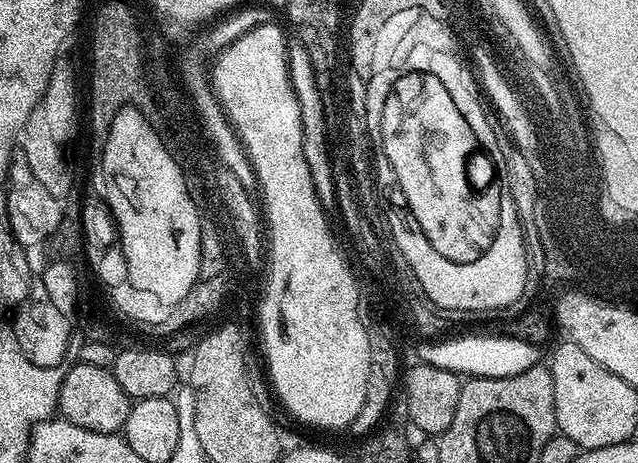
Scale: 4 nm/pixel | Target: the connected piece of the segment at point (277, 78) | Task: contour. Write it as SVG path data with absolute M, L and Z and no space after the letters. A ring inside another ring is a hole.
M275 22L262 24L242 37L238 37L233 44L221 50L216 55L216 64L210 67L210 84L215 96L227 115L227 120L236 133L237 139L244 149L249 162L252 164L255 178L260 183L260 195L264 198L262 215L268 218L266 231L266 282L264 287L268 290L266 301L259 305L262 309L262 317L258 321L260 335L264 338L264 355L268 358L268 375L284 402L284 407L296 419L309 423L312 427L344 427L351 428L354 417L358 417L364 399L364 376L370 375L370 368L366 365L366 349L368 339L364 339L364 331L360 331L360 319L356 319L356 291L352 291L352 279L344 275L344 263L340 263L340 255L332 251L332 239L328 239L328 231L324 231L324 219L320 219L320 207L316 207L316 199L312 198L312 183L308 183L308 171L304 171L306 155L300 155L301 146L304 142L302 133L302 117L298 97L294 93L291 81L288 80L288 44L289 40L284 39L284 31L276 27Z

